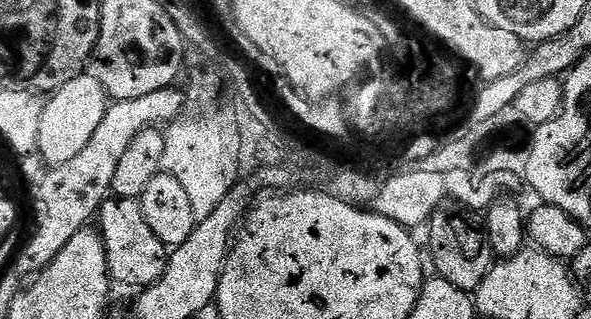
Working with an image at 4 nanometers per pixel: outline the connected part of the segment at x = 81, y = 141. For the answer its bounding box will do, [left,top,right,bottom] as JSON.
[37,73,108,168]

